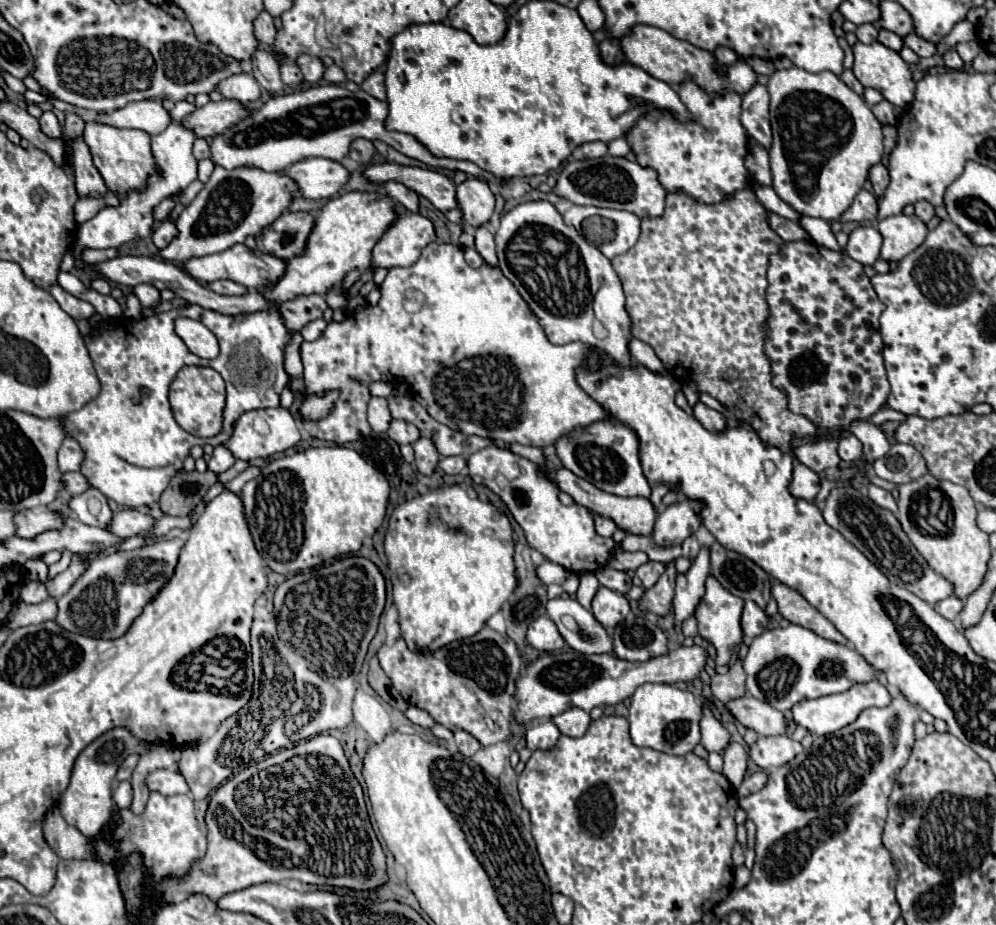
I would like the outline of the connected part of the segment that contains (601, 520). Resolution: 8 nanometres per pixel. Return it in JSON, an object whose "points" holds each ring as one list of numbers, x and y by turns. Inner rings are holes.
{"points":[[596,516,594,520,596,520,596,532,598,532,600,536,610,538,610,536,614,534,616,524,614,524,614,520,612,520,612,518,608,518,608,516]]}

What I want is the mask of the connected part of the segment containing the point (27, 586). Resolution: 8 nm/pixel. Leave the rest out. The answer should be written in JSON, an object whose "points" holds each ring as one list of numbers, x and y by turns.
{"points":[[24,582,22,584,22,590,20,590,20,598,24,602,28,602,28,604,44,602,48,598,48,592,46,592,44,582]]}

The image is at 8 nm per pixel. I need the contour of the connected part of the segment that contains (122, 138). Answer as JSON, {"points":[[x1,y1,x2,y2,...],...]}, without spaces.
{"points":[[86,122,84,128,84,140,92,152,94,166,106,180,108,188,112,192,124,194,126,190,132,188,142,188,148,174,154,172,154,160,150,152,150,136,142,130,120,130,108,124,98,124,98,122]]}

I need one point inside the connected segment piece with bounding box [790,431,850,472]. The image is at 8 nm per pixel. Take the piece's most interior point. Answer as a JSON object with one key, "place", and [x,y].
{"place":[821,455]}

